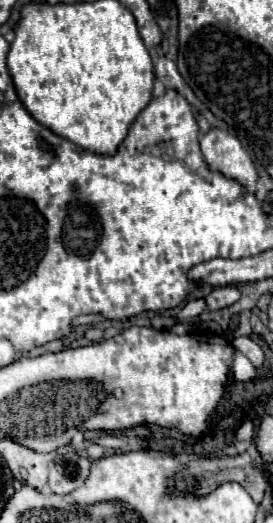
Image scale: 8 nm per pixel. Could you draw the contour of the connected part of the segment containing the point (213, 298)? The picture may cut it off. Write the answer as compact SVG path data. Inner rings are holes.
M218 286L218 288L212 288L204 300L210 310L216 310L216 308L226 308L238 302L238 298L240 298L238 286Z

